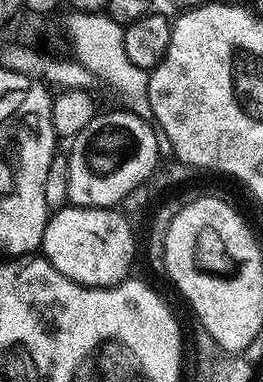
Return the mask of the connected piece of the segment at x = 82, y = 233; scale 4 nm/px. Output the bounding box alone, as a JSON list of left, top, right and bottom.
[40,204,137,289]

